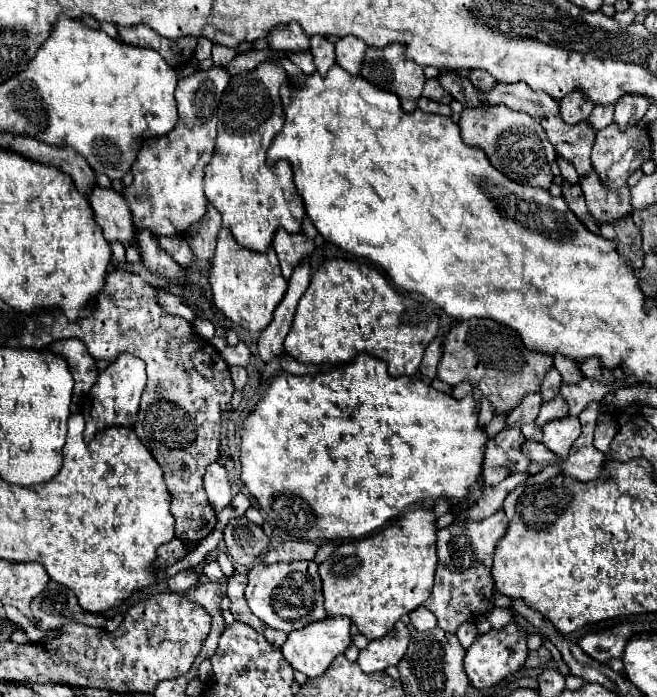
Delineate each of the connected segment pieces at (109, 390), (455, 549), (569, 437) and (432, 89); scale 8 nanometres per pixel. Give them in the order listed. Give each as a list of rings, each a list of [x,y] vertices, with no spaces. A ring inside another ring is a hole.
[[[123,353],[117,357],[117,361],[109,363],[109,367],[99,375],[97,383],[91,387],[91,391],[83,399],[81,415],[85,417],[85,441],[87,435],[93,437],[99,429],[113,427],[113,425],[125,425],[131,427],[137,419],[139,411],[139,399],[145,387],[145,363],[129,353]]]
[[[497,511],[495,515],[483,521],[471,521],[467,525],[453,523],[441,531],[437,531],[437,571],[435,585],[425,601],[425,607],[435,613],[439,627],[447,633],[455,633],[457,627],[465,621],[473,621],[479,615],[489,613],[495,607],[493,579],[491,579],[491,563],[497,541],[507,531],[505,511]]]
[[[563,417],[543,425],[543,445],[557,455],[559,461],[565,461],[571,445],[581,435],[581,423],[577,417]]]
[[[427,79],[425,89],[423,89],[423,97],[433,99],[433,101],[437,101],[437,103],[445,103],[445,105],[449,105],[449,103],[453,101],[453,97],[439,85],[437,79]]]

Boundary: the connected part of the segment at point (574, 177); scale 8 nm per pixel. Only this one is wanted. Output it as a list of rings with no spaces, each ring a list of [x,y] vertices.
[[[557,155],[557,163],[559,163],[561,175],[563,175],[565,181],[569,181],[569,183],[579,183],[579,175],[577,175],[575,167],[573,167],[567,159],[561,159],[561,155]]]

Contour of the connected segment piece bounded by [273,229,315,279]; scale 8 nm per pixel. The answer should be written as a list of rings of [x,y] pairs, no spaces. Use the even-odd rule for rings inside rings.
[[[279,229],[273,237],[273,249],[279,257],[283,277],[289,279],[293,269],[315,251],[315,243],[303,233],[291,235],[285,229]]]

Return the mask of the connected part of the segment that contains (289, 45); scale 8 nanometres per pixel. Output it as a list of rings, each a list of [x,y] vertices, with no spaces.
[[[299,23],[275,29],[267,41],[273,51],[309,51],[309,37],[301,31]]]

